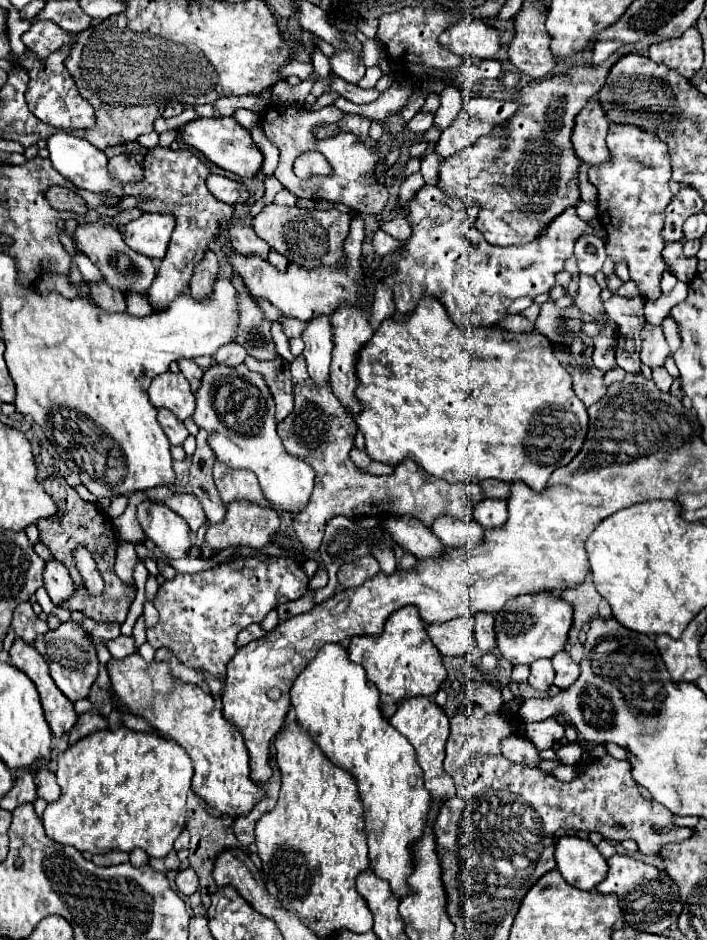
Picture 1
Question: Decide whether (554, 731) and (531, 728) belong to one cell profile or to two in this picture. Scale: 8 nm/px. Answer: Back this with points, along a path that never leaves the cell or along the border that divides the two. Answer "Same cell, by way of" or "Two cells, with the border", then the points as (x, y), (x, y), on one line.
Same cell, by way of (536, 726)

